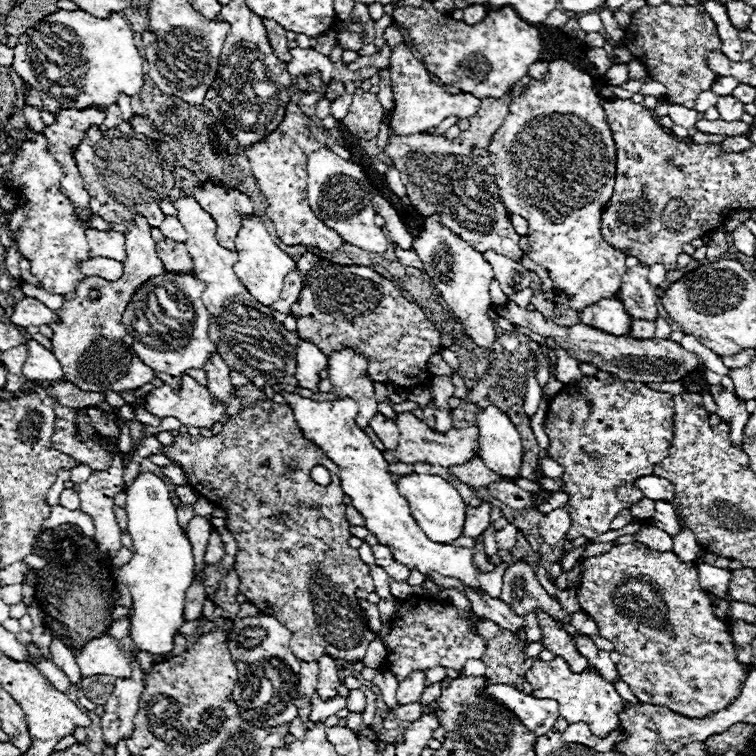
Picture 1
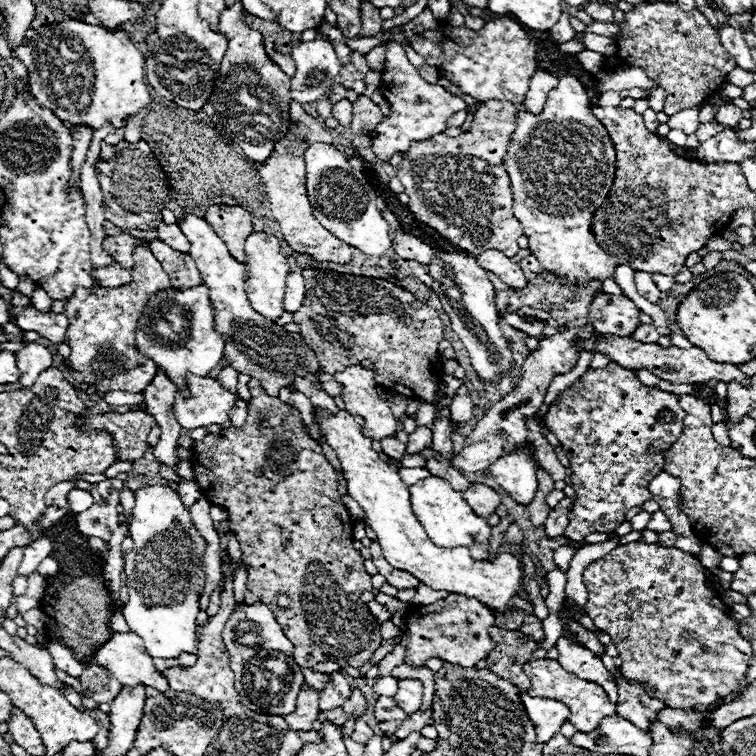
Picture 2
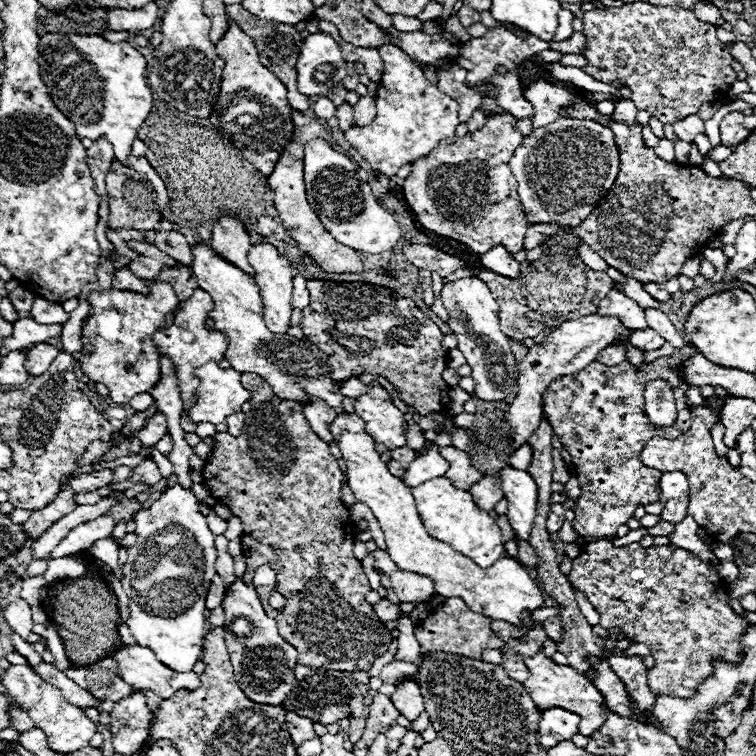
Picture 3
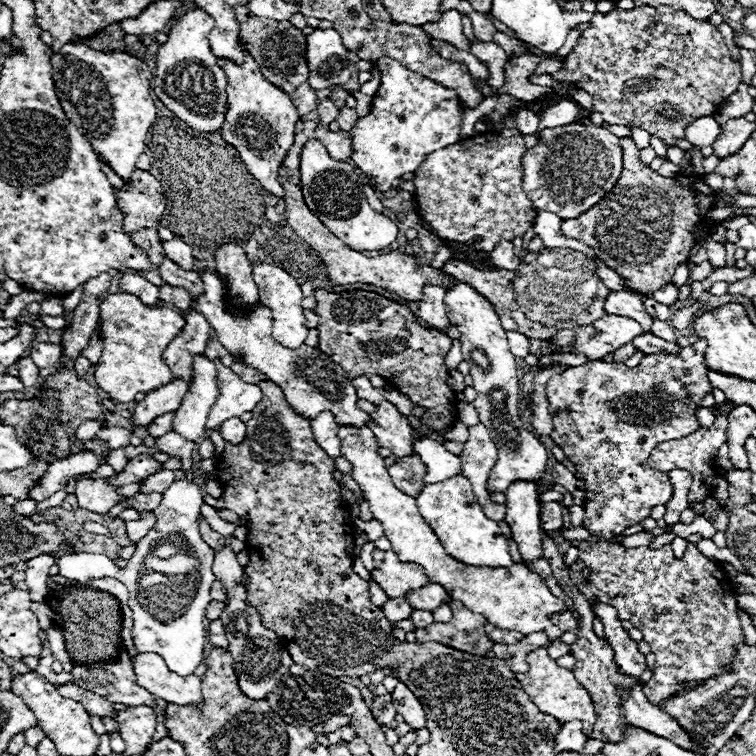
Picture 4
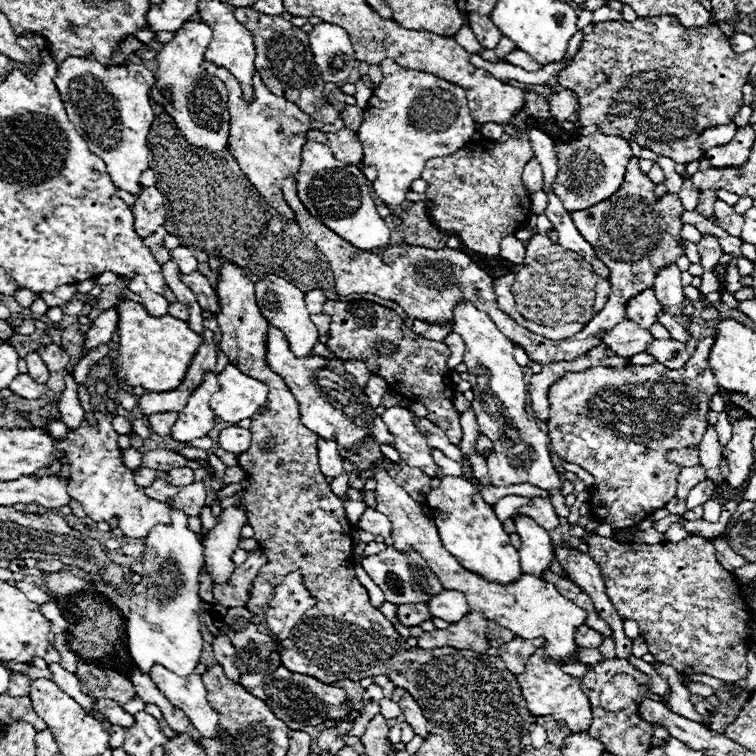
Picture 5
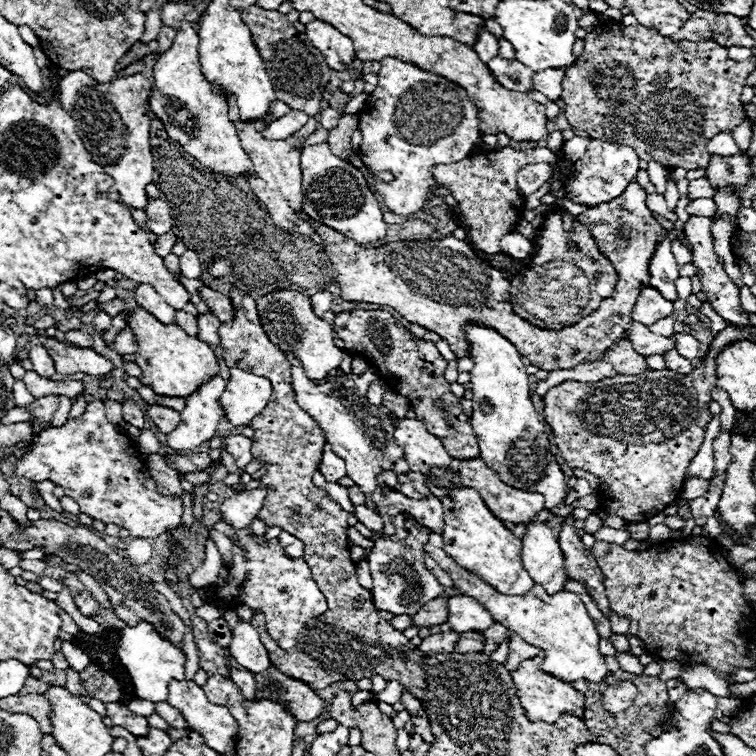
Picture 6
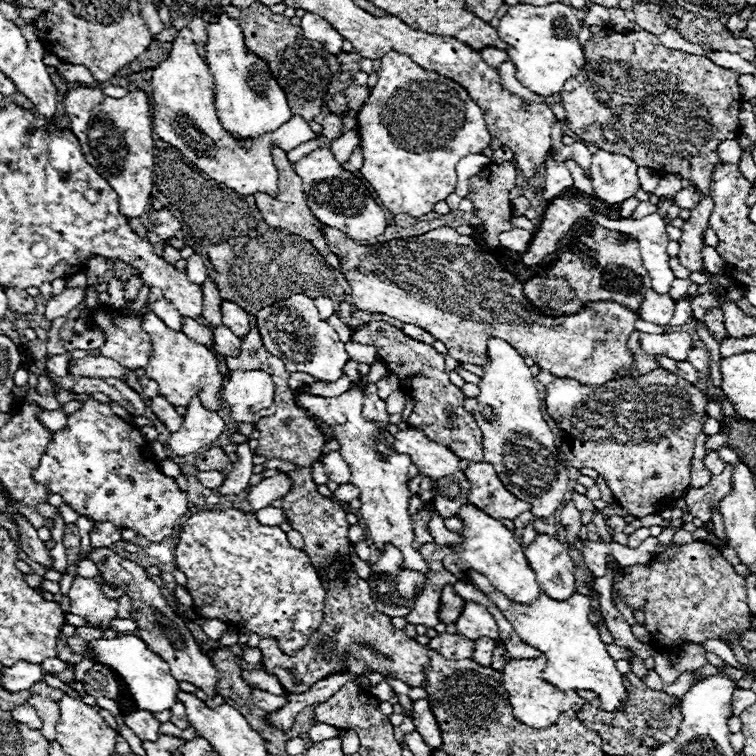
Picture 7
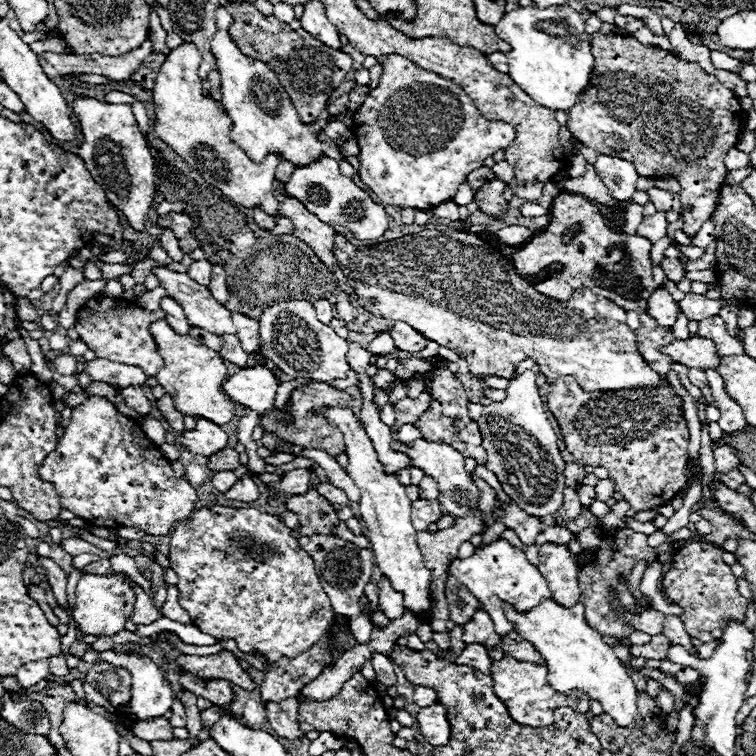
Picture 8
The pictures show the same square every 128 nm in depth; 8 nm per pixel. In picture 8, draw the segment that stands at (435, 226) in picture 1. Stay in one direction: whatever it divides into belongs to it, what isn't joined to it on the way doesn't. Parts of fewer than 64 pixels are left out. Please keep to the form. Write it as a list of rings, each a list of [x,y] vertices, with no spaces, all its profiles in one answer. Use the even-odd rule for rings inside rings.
[[[532,370],[510,378],[506,398],[484,406],[484,414],[478,418],[478,428],[484,436],[484,450],[488,454],[486,466],[496,472],[502,490],[530,516],[546,518],[558,512],[564,502],[564,460]]]

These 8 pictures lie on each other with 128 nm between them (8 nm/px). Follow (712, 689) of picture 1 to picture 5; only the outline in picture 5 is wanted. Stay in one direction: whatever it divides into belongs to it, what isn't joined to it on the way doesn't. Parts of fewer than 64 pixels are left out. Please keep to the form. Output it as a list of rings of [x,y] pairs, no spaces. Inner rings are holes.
[[[584,536],[588,544],[588,556],[596,560],[600,574],[604,576],[606,594],[612,600],[620,616],[638,622],[640,636],[646,640],[648,652],[654,654],[658,662],[676,668],[680,674],[708,674],[724,682],[738,682],[748,676],[748,622],[750,614],[746,602],[742,600],[740,588],[736,586],[732,574],[724,570],[716,558],[716,550],[702,536],[690,536],[678,544],[662,542],[654,546],[646,544],[620,544],[606,536]]]

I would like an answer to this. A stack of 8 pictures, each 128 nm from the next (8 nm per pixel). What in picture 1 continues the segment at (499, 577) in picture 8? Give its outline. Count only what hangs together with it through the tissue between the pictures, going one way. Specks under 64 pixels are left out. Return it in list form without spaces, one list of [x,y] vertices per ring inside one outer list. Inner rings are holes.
[[[412,472],[412,474],[400,476],[396,486],[400,488],[400,494],[408,500],[414,520],[418,522],[422,532],[428,534],[430,540],[436,540],[438,544],[444,544],[444,542],[452,542],[452,540],[460,538],[462,526],[464,526],[466,506],[464,506],[460,494],[456,492],[456,488],[452,484],[448,484],[444,478],[434,476],[434,474]]]

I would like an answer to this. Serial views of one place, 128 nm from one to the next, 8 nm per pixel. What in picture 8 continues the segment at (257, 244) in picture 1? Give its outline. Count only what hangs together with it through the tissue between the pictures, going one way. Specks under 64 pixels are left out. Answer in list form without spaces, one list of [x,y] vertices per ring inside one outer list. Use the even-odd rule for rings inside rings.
[[[288,300],[266,308],[258,320],[260,352],[294,378],[312,378],[330,382],[344,378],[350,370],[346,362],[348,340],[340,338],[328,324],[316,318],[316,310],[308,300]]]

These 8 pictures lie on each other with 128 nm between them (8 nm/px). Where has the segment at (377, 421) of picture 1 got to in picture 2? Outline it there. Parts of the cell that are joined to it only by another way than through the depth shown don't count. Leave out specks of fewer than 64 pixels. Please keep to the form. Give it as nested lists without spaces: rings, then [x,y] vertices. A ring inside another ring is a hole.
[[[386,436],[386,438],[382,440],[382,452],[388,454],[390,458],[394,458],[394,460],[402,460],[404,450],[406,450],[406,444],[400,442],[400,440],[394,438],[394,436]]]

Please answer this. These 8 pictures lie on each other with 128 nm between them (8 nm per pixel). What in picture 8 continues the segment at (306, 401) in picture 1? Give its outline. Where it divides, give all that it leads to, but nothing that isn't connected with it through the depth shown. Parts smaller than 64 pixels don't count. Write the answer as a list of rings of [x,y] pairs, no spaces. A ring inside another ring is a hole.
[[[542,600],[536,608],[532,608],[532,612],[516,612],[510,604],[504,604],[504,612],[514,624],[516,632],[524,636],[524,640],[532,642],[534,648],[544,656],[548,666],[548,684],[556,692],[582,690],[590,698],[598,700],[604,712],[610,714],[616,724],[624,728],[634,724],[634,714],[638,708],[636,686],[626,674],[620,658],[602,640],[602,636],[588,626],[584,618],[584,604],[564,608],[554,600]]]

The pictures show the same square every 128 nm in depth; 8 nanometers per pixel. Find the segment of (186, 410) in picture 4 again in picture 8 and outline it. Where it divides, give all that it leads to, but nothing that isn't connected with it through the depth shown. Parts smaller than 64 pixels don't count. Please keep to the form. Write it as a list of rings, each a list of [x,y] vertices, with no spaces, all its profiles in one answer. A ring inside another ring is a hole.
[[[196,418],[196,428],[184,430],[180,434],[178,442],[186,450],[190,450],[194,454],[202,454],[202,456],[208,458],[208,456],[212,456],[214,452],[218,452],[226,446],[228,434],[218,424],[212,424],[212,420]]]

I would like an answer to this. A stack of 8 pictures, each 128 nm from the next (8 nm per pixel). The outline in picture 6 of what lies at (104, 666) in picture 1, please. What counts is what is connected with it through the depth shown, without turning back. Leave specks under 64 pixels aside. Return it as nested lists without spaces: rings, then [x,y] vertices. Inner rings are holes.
[[[172,680],[172,682],[168,682],[168,704],[182,712],[182,716],[188,722],[188,728],[198,732],[210,748],[214,748],[220,754],[232,754],[234,752],[234,738],[238,732],[234,716],[228,712],[228,708],[208,702],[204,690],[194,680]]]

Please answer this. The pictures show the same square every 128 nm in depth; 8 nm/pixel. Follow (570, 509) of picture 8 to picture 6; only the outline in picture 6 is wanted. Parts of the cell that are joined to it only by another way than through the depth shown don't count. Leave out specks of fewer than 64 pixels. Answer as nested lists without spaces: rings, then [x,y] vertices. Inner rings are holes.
[[[566,516],[566,524],[562,526],[558,536],[560,550],[564,552],[564,568],[568,568],[568,578],[574,578],[576,582],[580,582],[588,590],[588,594],[594,598],[598,610],[604,616],[610,616],[612,610],[604,594],[604,574],[600,566],[596,564],[592,552],[584,548],[572,522],[574,518]]]

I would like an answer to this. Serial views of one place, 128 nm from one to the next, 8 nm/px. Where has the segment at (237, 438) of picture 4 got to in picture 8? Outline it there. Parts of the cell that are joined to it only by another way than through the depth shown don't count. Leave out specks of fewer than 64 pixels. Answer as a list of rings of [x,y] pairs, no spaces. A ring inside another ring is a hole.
[[[250,472],[244,474],[244,476],[240,476],[240,478],[236,480],[236,484],[234,484],[228,492],[224,492],[224,496],[226,496],[228,500],[240,500],[240,502],[252,502],[252,500],[258,498],[258,494],[260,494],[260,492],[258,492],[258,486],[254,484]]]

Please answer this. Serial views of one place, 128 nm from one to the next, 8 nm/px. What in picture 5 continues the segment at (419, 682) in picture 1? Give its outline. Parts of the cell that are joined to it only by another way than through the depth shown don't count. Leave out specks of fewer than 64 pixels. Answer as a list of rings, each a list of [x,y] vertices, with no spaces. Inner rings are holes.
[[[394,688],[392,700],[400,706],[400,710],[402,710],[402,714],[404,714],[404,720],[414,728],[414,732],[416,732],[418,736],[426,738],[426,736],[428,736],[428,728],[426,728],[426,726],[428,726],[428,720],[424,718],[424,714],[422,714],[418,702],[410,696],[410,692],[406,692],[404,688]]]

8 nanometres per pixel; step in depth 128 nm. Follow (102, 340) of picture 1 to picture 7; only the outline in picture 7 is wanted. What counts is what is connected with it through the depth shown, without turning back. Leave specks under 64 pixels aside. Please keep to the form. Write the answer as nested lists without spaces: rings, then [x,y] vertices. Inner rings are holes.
[[[146,312],[142,316],[142,328],[148,332],[148,336],[152,340],[152,360],[148,362],[148,366],[144,370],[146,370],[148,378],[158,382],[158,386],[160,386],[158,392],[174,406],[186,406],[192,396],[198,396],[206,408],[218,412],[222,406],[220,388],[224,384],[224,378],[218,372],[218,360],[216,360],[214,352],[208,346],[190,340],[186,334],[170,330],[152,312]]]

